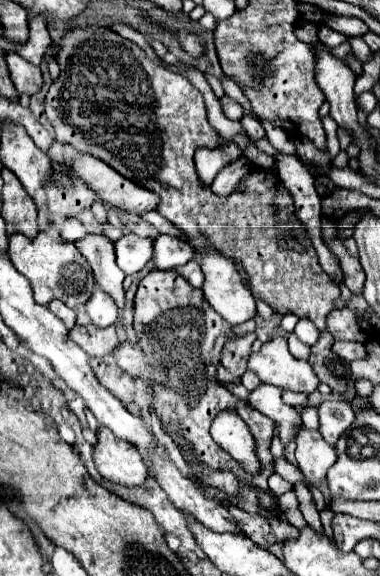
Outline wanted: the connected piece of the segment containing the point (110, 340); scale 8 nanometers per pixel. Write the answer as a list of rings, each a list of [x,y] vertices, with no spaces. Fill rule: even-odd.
[[[83,310],[77,312],[77,324],[69,332],[69,338],[75,344],[79,344],[89,356],[107,356],[119,344],[117,336],[115,336],[115,326],[109,326],[105,330],[95,330],[91,326],[89,318],[85,318]]]

